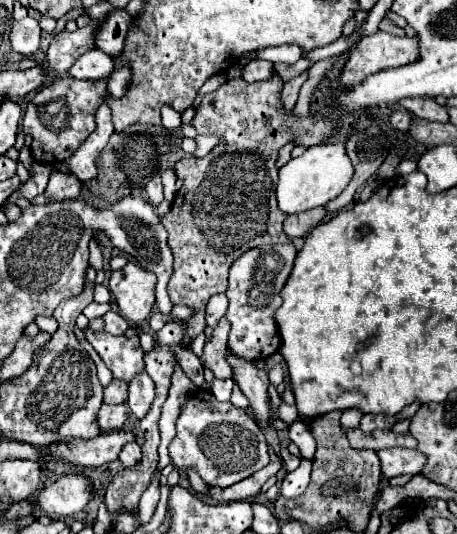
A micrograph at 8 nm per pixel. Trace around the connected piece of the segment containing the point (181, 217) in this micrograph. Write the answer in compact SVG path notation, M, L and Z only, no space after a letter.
M280 75L258 83L230 79L202 99L192 119L192 125L198 133L216 133L226 139L222 145L216 145L206 157L184 157L174 165L182 187L176 191L172 211L160 217L164 229L168 231L168 245L174 253L174 273L168 283L168 295L174 305L186 305L194 309L194 315L186 321L168 321L156 333L154 349L144 355L146 373L156 383L156 399L148 415L140 421L140 429L144 433L140 463L116 473L106 487L104 501L110 515L120 507L132 511L158 467L158 421L162 415L162 405L168 399L174 369L178 367L178 357L172 347L182 347L184 337L194 339L204 331L204 307L214 293L226 291L228 269L242 253L258 245L276 245L290 241L282 231L286 213L278 209L274 193L278 183L276 159L280 147L294 141L292 129L312 129L312 145L320 145L326 137L334 135L334 123L330 119L324 119L320 115L308 119L286 115L280 103L280 89Z

